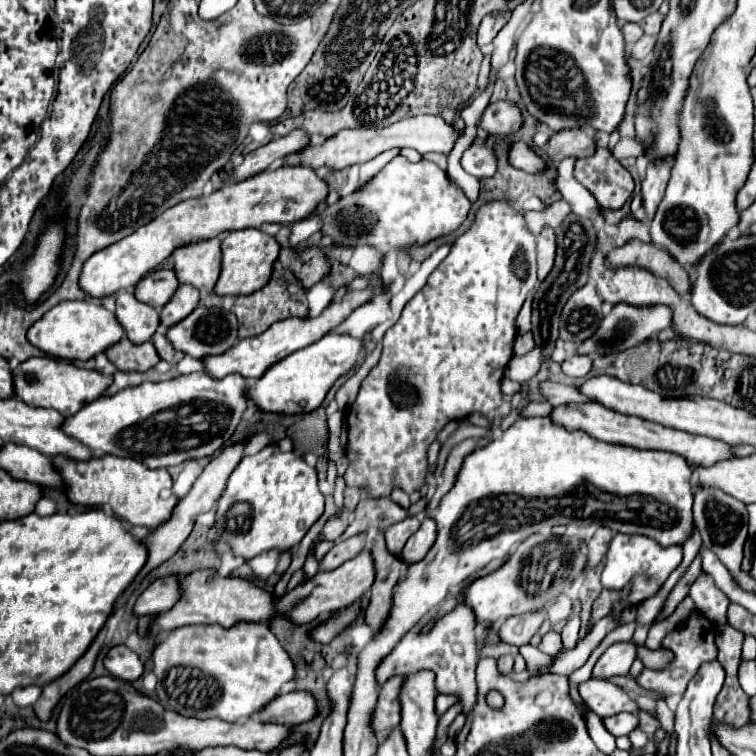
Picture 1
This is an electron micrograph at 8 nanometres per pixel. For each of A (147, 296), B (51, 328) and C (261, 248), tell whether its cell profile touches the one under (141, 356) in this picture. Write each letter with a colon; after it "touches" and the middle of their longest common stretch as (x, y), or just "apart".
A: apart
B: touches (113, 343)
C: apart

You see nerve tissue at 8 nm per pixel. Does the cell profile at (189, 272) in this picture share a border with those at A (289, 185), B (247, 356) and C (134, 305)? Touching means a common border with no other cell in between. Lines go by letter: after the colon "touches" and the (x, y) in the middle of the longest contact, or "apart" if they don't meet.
A: touches (190, 241)
B: apart
C: apart

